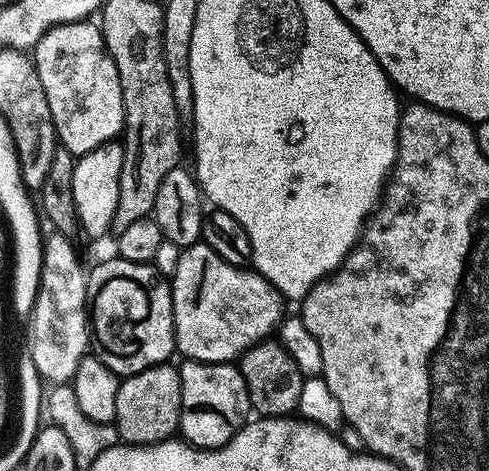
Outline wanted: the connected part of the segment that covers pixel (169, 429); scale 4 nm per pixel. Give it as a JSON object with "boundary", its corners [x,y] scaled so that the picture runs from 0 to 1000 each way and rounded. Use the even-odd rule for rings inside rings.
{"boundary":[[[354,773],[313,775],[268,800],[247,803],[237,830],[237,881],[229,900],[260,945],[309,945],[350,934],[366,917],[372,879],[368,796]]]}

